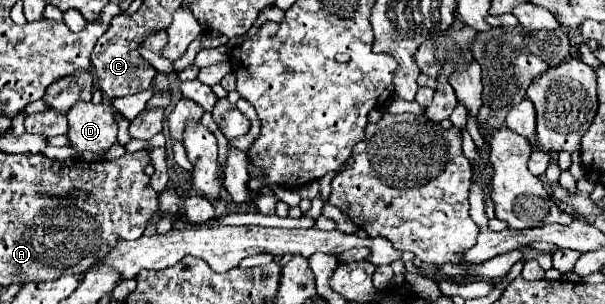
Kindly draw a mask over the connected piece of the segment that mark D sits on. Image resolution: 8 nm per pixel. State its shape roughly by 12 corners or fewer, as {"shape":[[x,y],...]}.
{"shape":[[77,102],[69,146],[107,152],[117,142],[113,104]]}

